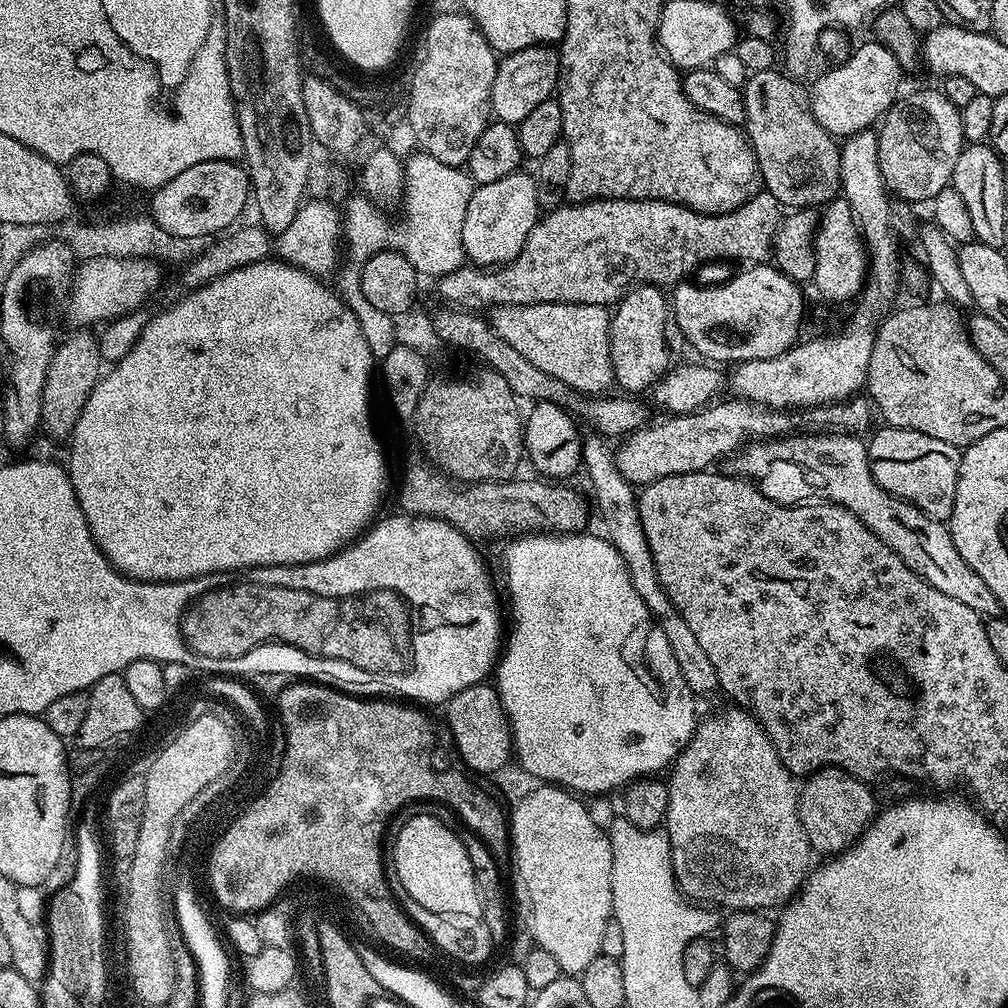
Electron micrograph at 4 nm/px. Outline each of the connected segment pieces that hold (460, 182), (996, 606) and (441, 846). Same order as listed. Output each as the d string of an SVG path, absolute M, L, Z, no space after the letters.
M419 150L413 151L413 156L404 164L404 232L408 240L416 244L414 263L421 277L433 276L439 278L454 270L465 267L466 257L462 246L462 221L466 218L466 206L470 206L474 181L463 167L451 168L444 161Z
M812 430L809 433L809 436L789 434L749 442L731 457L731 471L758 482L761 494L770 498L774 504L827 502L850 510L867 528L874 530L874 534L878 534L878 538L882 538L882 542L886 542L886 546L890 546L890 550L894 550L894 554L898 554L898 558L902 558L902 562L906 562L910 570L914 570L923 580L930 582L934 590L942 590L942 594L970 606L970 610L974 610L981 618L996 618L1001 615L1002 609L998 598L994 598L994 590L990 590L990 586L982 582L980 575L970 570L970 562L966 562L966 558L958 554L958 546L954 546L949 525L928 516L922 509L916 508L906 500L899 500L897 496L882 490L882 486L878 486L868 465L865 441L856 437L859 435L849 434L844 430Z
M432 816L411 817L396 838L390 855L396 865L397 877L406 886L406 894L414 902L438 914L466 914L480 916L480 892L476 888L476 875L470 866L470 856L460 842L460 836Z

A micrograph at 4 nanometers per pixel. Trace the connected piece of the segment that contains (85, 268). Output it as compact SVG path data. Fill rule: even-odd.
M98 257L85 260L72 277L72 294L66 305L66 320L72 326L103 326L127 312L145 307L144 303L160 284L161 265L145 257Z

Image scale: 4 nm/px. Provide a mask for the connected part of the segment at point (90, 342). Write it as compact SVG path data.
M92 330L72 332L74 333L65 340L63 337L62 343L53 351L42 390L42 414L40 415L42 432L53 436L56 440L64 441L71 437L74 426L78 422L78 414L82 414L82 406L86 406L86 398L90 398L94 386L102 375L100 341L97 333Z

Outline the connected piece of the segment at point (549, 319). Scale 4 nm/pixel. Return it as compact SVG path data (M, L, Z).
M546 302L545 304L531 304L530 306L502 306L495 305L486 312L486 321L496 332L497 337L509 343L514 349L518 350L527 362L532 362L538 370L544 371L561 382L566 382L575 392L582 392L585 396L598 396L607 393L613 387L614 377L612 375L612 343L608 341L608 330L610 327L610 312L603 304L563 304L562 302Z

